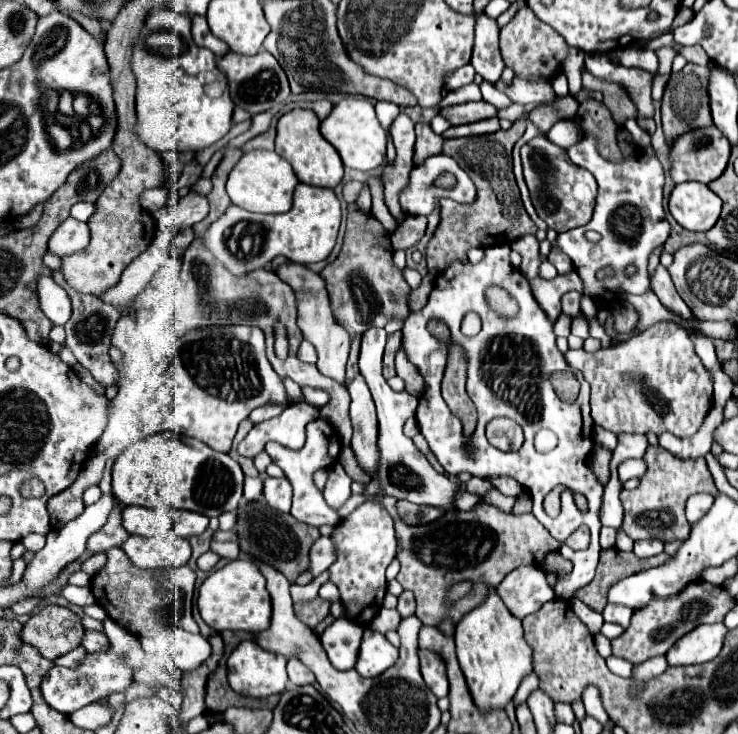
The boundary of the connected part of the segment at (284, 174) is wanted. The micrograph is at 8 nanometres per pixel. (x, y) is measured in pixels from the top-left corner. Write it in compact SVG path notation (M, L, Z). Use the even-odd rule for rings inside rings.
M253 150L243 154L241 160L231 170L227 180L227 194L231 202L243 210L261 214L279 214L289 212L293 204L293 190L297 184L299 180L285 158L267 150Z

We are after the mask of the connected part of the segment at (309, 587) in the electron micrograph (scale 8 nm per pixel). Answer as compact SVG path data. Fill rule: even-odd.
M326 570L316 577L313 582L301 586L298 584L292 584L290 587L290 594L293 600L293 603L310 601L318 596L318 591L321 585L329 580L329 571Z

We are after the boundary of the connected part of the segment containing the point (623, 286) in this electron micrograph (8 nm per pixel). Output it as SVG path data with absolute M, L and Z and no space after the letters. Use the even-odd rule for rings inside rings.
M583 136L581 142L577 142L567 150L571 162L575 166L589 170L599 184L599 196L597 196L593 220L583 228L573 228L569 232L559 234L557 244L573 260L573 266L585 284L585 294L587 290L589 290L589 296L603 296L603 292L645 294L651 288L647 258L653 252L653 248L661 246L669 236L669 222L665 220L665 212L661 204L663 180L665 180L663 168L655 156L645 156L645 154L641 154L641 158L639 156L627 158L621 164L607 162L599 156L595 144L597 144L595 138ZM587 230L599 232L603 236L601 242L597 244L589 242L585 238ZM627 264L637 266L637 274L633 278L625 276ZM605 266L613 268L613 276L599 282L595 278L595 272Z

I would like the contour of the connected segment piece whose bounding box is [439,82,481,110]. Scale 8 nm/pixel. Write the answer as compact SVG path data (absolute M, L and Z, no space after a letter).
M473 82L465 88L459 88L455 92L449 92L441 102L439 102L439 110L445 106L453 106L453 104L463 104L463 102L471 102L471 100L481 100L481 92L479 86Z

